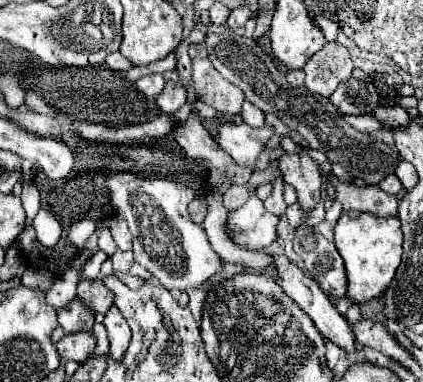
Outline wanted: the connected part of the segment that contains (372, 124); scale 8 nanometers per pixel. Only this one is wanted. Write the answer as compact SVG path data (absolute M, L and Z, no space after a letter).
M367 114L367 116L349 116L347 118L347 122L353 126L353 128L357 128L359 132L367 132L367 134L373 134L373 132L377 132L377 130L381 130L383 126L381 126L381 122L375 118L375 116L371 116L371 114Z

